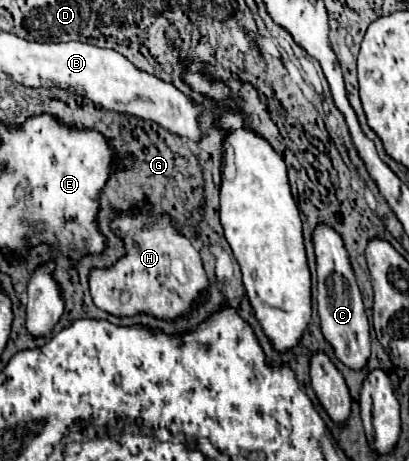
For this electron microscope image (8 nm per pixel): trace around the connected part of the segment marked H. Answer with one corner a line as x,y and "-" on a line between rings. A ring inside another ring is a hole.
145,205
121,215
111,227
125,239
127,255
107,271
91,271
91,297
99,309
113,317
151,315
161,321
177,321
179,317
189,315
197,301
205,299
209,279
201,265
199,251
193,247
191,239
177,231
167,215
155,217
151,215
149,205

